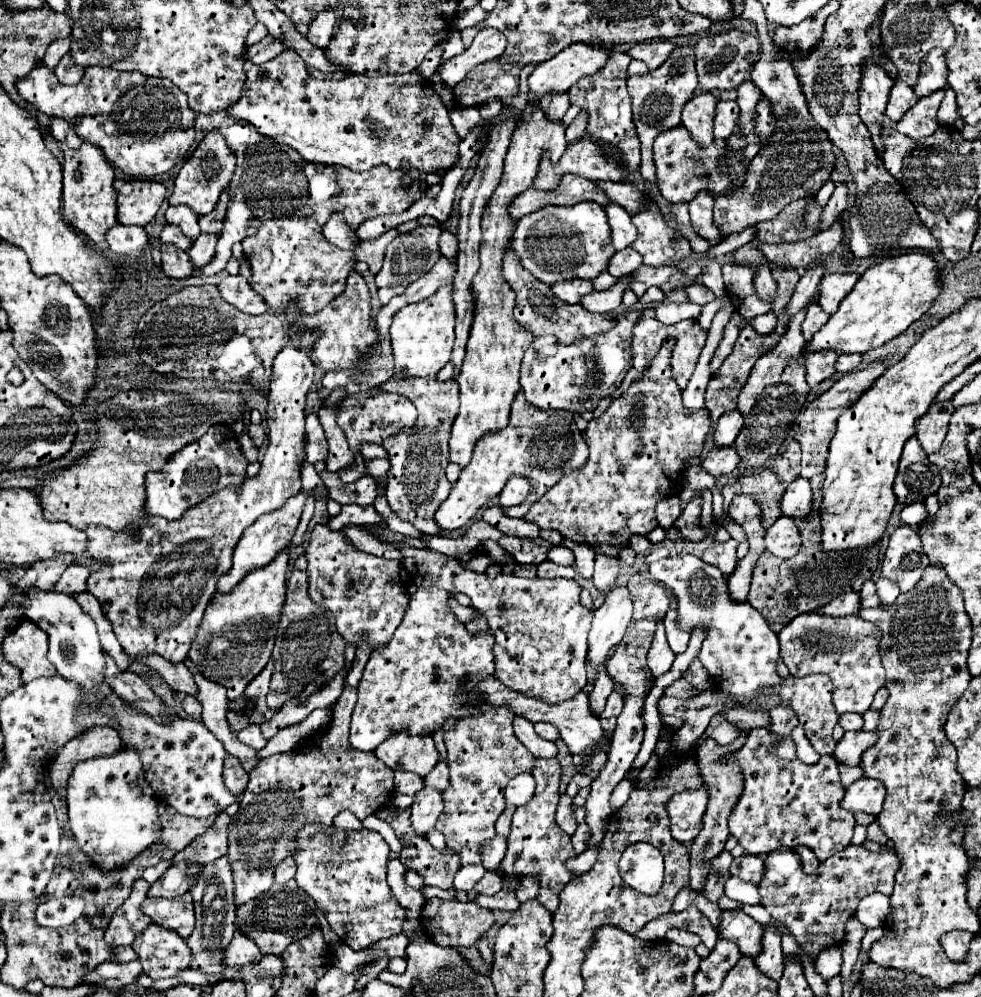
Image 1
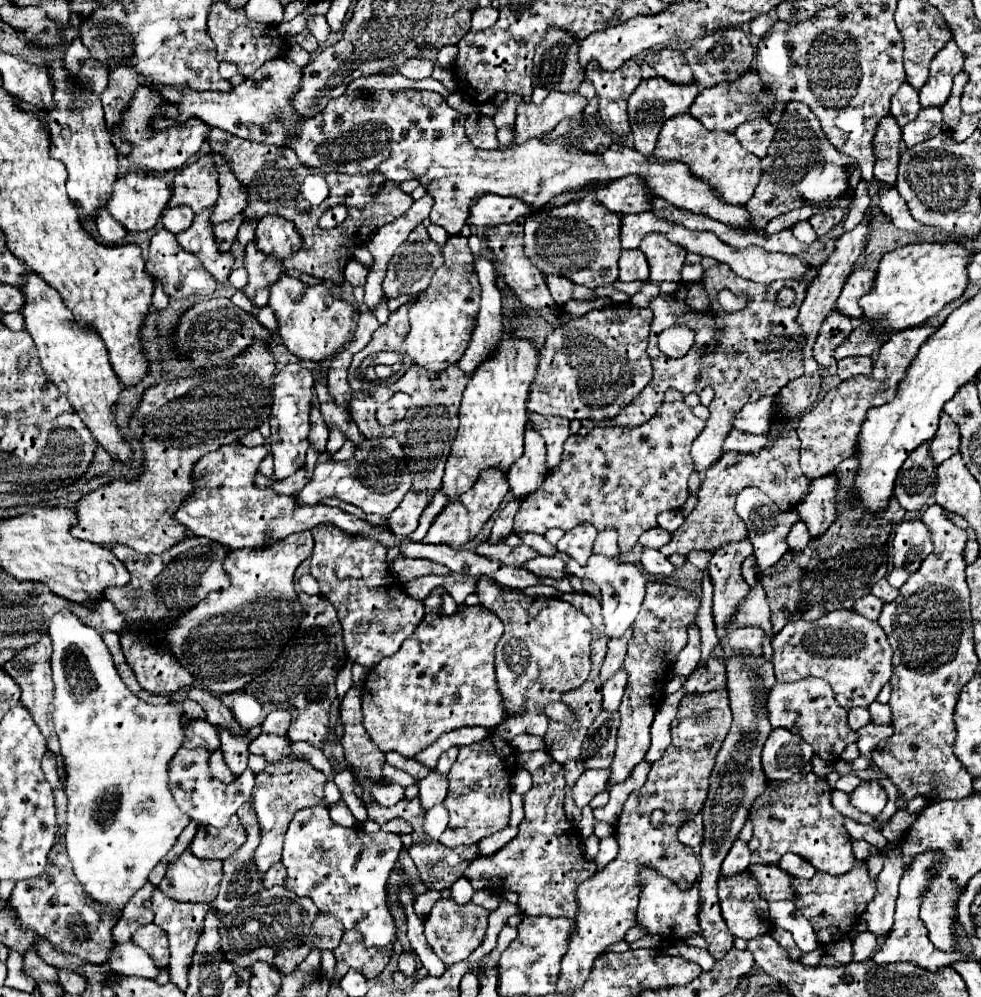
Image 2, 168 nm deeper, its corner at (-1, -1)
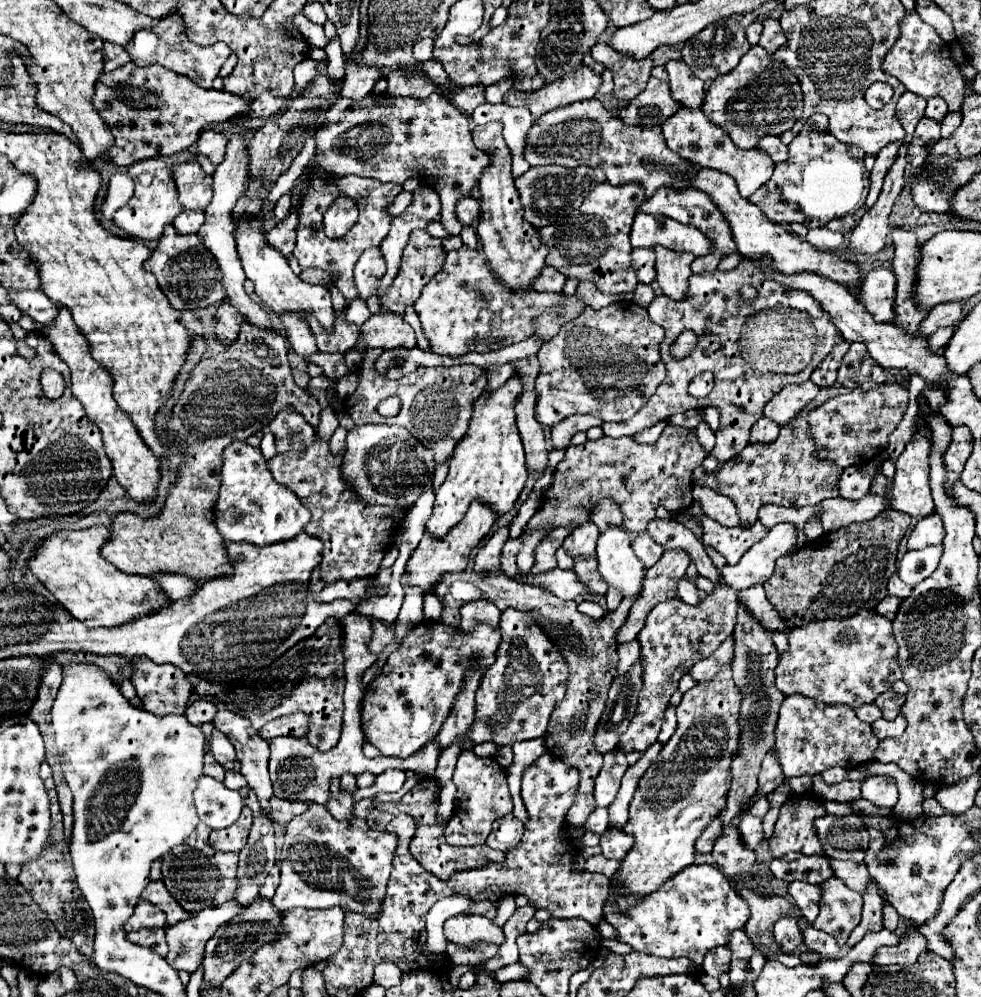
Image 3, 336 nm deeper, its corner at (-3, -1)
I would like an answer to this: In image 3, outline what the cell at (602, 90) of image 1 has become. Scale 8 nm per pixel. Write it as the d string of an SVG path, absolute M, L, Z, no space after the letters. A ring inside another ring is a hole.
M605 42L595 44L595 48L591 48L591 56L615 72L615 98L619 104L625 104L643 92L653 70L651 58L631 60L631 56L619 56L619 52Z

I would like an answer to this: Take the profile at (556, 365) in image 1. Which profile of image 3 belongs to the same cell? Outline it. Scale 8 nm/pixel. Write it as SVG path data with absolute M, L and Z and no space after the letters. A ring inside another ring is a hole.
M623 300L609 304L601 310L587 308L577 320L565 324L561 332L549 340L537 354L541 372L537 376L537 420L543 426L555 426L573 414L595 414L605 422L625 422L639 412L653 396L659 382L665 380L667 370L661 360L661 342L665 338L663 328L653 324L645 308Z

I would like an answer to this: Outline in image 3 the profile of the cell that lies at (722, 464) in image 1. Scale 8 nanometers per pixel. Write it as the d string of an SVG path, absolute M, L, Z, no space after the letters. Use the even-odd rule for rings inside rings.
M759 418L759 420L755 422L755 426L751 428L751 438L749 438L749 442L751 442L751 444L755 444L755 442L765 442L765 444L769 444L769 442L773 442L773 440L779 436L779 430L781 430L781 426L771 424L771 420L767 420L767 418Z

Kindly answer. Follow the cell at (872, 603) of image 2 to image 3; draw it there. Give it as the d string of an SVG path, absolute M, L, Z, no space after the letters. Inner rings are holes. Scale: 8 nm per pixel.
M887 596L883 602L879 602L879 606L875 608L875 612L879 612L881 616L893 620L893 618L895 618L895 612L899 610L899 604L901 604L901 602L903 602L903 600L897 598L897 596Z

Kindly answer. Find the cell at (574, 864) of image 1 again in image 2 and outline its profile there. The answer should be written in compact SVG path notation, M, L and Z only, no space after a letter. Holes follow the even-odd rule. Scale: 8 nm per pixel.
M615 836L603 838L603 840L601 840L601 850L599 850L599 854L595 856L597 868L601 870L601 868L607 866L615 856L617 856L617 840L615 840Z

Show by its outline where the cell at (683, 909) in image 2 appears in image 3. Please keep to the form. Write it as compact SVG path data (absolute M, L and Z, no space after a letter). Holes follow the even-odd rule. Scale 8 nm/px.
M703 864L703 866L687 866L683 872L675 874L667 884L659 886L659 890L651 892L651 896L643 896L635 908L627 908L627 912L615 912L611 904L605 904L603 918L617 930L617 940L629 944L633 950L645 950L661 958L687 958L691 960L693 968L703 970L703 956L717 946L727 946L729 936L733 930L741 930L743 924L749 920L747 902L731 888L729 880L725 878L719 868Z

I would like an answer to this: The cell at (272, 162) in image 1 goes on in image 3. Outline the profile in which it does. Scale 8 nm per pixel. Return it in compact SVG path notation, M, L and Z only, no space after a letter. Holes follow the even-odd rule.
M355 175L346 177L337 177L335 184L327 184L319 178L313 178L311 184L305 188L301 206L299 206L299 228L297 228L297 246L295 246L295 258L299 260L299 266L305 268L321 268L329 274L333 274L337 280L337 288L341 290L341 294L351 300L357 296L357 288L353 282L353 268L359 260L359 256L363 254L363 250L371 248L371 246L379 246L383 242L383 238L389 232L391 226L391 216L387 214L387 206L391 204L391 200L395 200L395 196L401 192L401 184L382 183L372 178L362 178ZM345 195L353 199L359 211L359 216L355 228L341 240L331 240L325 236L323 232L323 222L321 222L321 214L327 210L327 206L331 204L331 200L335 200L335 196Z

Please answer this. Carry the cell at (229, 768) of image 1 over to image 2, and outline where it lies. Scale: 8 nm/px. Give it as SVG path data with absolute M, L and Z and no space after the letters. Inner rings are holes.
M217 750L211 754L209 758L209 766L211 766L211 772L213 772L213 777L221 782L228 784L235 780L235 776L229 772L229 766L225 764L225 758L223 758L223 752Z

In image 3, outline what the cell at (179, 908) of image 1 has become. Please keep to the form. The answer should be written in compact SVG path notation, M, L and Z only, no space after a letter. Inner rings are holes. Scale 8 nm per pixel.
M161 880L149 882L147 888L143 890L143 896L141 896L141 898L147 900L147 902L151 902L151 904L155 904L155 906L159 906L159 908L167 914L167 924L175 924L175 922L187 920L187 916L191 916L189 912L185 912L185 910L175 902L175 898L167 892L167 888L165 888L165 884L163 884Z

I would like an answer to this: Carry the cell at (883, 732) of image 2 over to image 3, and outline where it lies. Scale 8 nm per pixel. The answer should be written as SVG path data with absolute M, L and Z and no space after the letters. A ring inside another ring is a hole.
M897 716L895 720L875 720L873 724L873 734L879 738L879 740L885 740L889 736L901 736L905 732L905 726L907 726L907 720L903 716Z

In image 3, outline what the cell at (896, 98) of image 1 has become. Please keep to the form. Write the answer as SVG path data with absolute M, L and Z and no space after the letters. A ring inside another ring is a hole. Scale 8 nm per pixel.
M905 92L899 98L899 102L897 102L897 118L903 124L907 134L913 134L917 122L923 118L925 104L927 104L927 100L917 96L917 94L913 94L913 92Z

